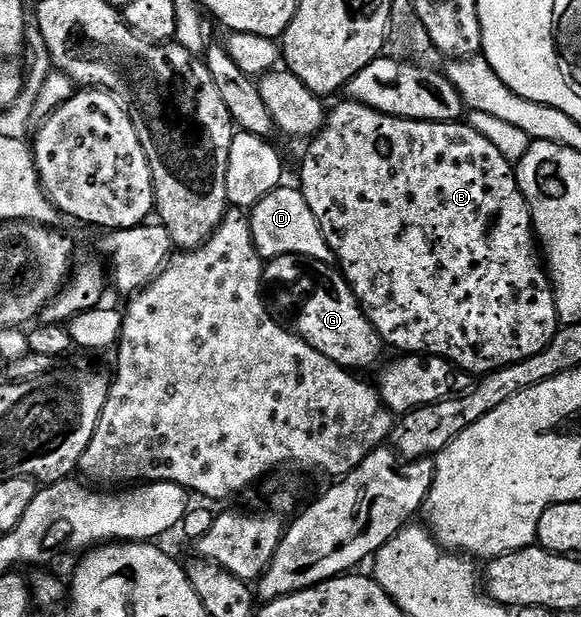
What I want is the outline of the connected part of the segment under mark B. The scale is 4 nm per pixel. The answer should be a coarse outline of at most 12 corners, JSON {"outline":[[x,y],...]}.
{"outline":[[330,107],[299,170],[390,349],[472,376],[561,323],[516,167]]}

